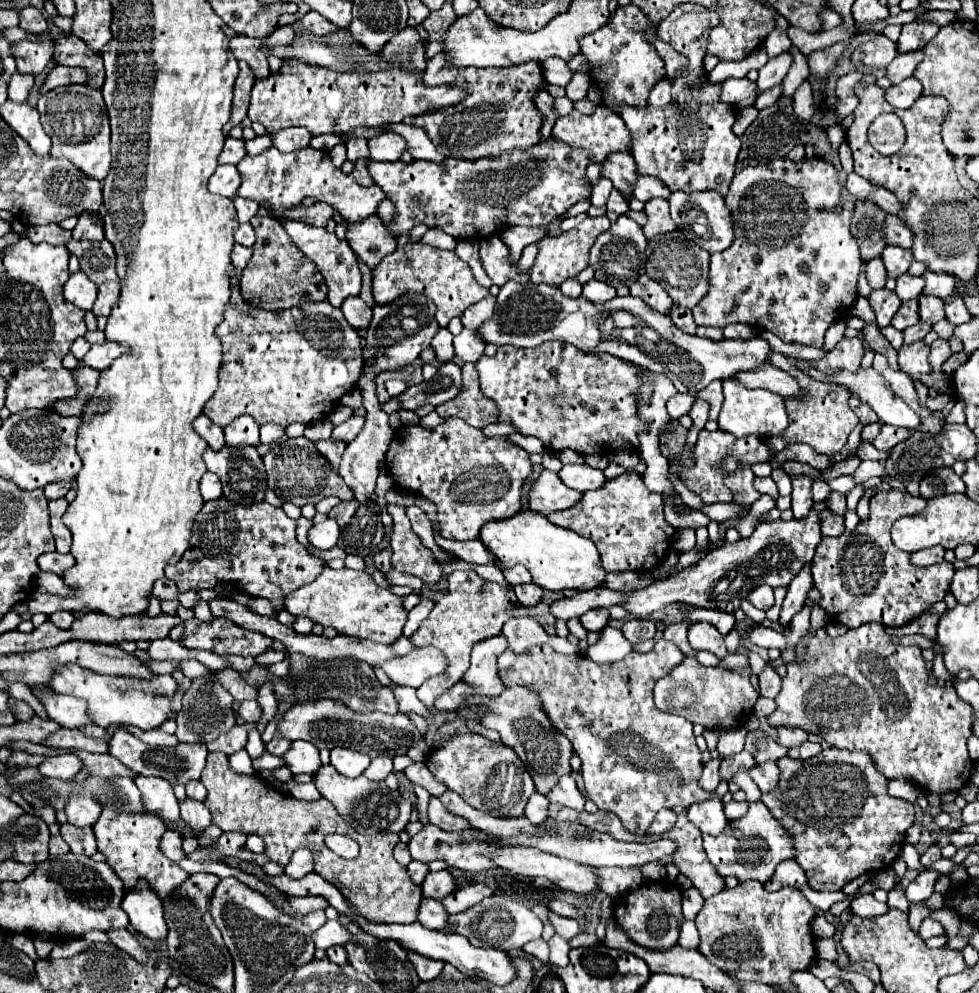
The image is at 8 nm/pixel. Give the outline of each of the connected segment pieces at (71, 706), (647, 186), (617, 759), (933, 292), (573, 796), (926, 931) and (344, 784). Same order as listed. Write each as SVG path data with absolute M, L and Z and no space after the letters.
M64 694L48 696L44 700L44 708L48 716L64 728L78 730L88 724L94 724L86 714L86 700L78 700L76 696L64 696Z
M638 176L636 184L634 184L634 198L638 198L640 202L648 202L652 198L670 198L670 190L664 182L660 182L654 176Z
M658 640L656 646L646 652L630 652L624 660L612 664L596 664L588 656L558 654L552 646L534 646L526 654L514 654L506 650L498 656L498 676L504 686L524 686L538 692L542 708L554 728L558 728L574 746L574 752L582 760L582 778L586 784L588 798L600 808L614 812L622 824L634 834L646 834L654 816L662 808L690 806L706 798L716 798L698 786L702 774L700 750L694 742L692 724L676 714L662 712L654 706L652 688L658 678L666 676L676 664L684 660L684 654L668 640Z
M924 272L922 278L926 280L924 294L928 296L938 296L938 298L948 298L956 286L954 276L950 274L936 274L936 272Z
M570 774L562 776L558 780L558 784L550 792L546 792L546 798L550 802L562 804L562 806L574 808L574 810L584 810L584 802L586 802L586 798L580 794L580 790L576 788L576 782L570 778Z
M926 918L926 920L922 922L922 926L920 926L920 932L918 932L918 934L926 940L926 938L932 938L932 936L942 936L942 934L944 934L944 928L942 928L942 924L940 924L940 922Z
M328 764L316 772L314 784L316 784L318 792L336 806L336 810L342 814L342 818L356 832L360 832L364 836L376 836L382 832L400 834L404 830L404 826L410 822L412 804L398 790L390 790L386 786L380 786L378 782L372 782L364 776L346 778Z

